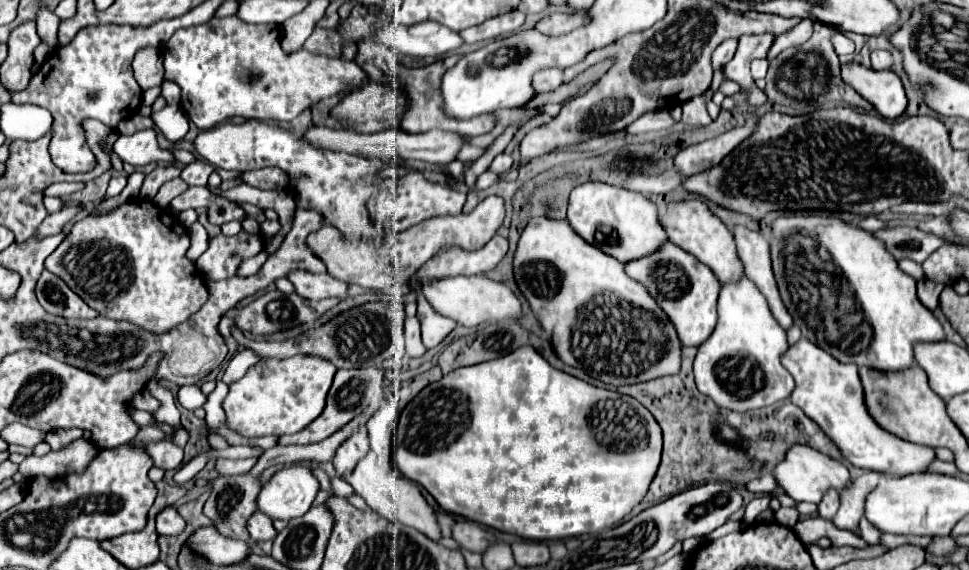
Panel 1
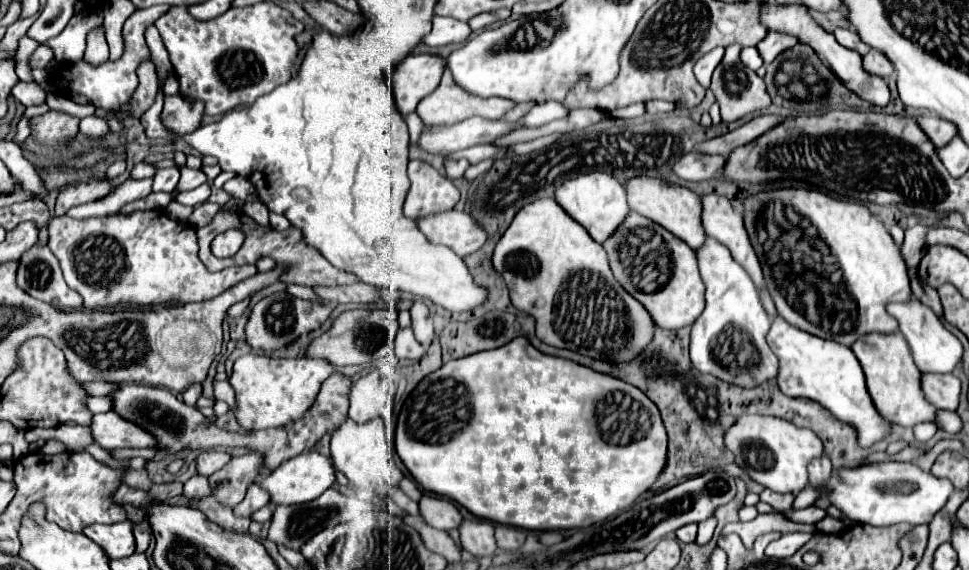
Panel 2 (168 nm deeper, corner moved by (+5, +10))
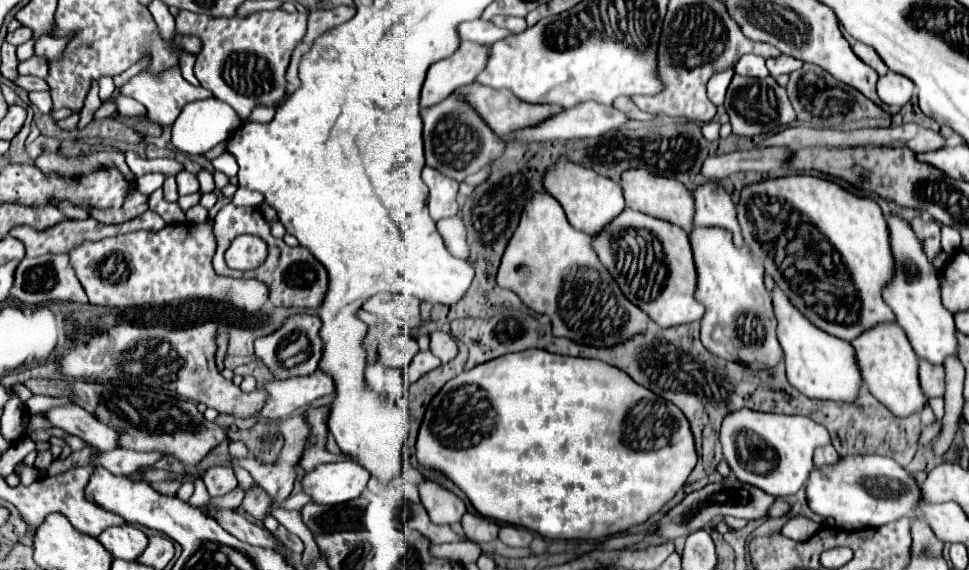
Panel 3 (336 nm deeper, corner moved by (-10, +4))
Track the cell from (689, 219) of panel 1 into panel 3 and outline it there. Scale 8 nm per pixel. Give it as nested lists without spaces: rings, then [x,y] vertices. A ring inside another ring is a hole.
[[[638,168],[638,170],[628,170],[628,172],[624,172],[624,176],[620,178],[620,186],[622,186],[624,200],[626,200],[626,206],[628,206],[628,208],[640,210],[640,212],[644,212],[644,214],[656,216],[656,218],[666,220],[666,222],[672,222],[672,224],[684,228],[686,232],[692,230],[694,200],[692,200],[690,190],[688,190],[682,182],[672,180],[672,178],[654,176],[654,174],[650,174],[650,172],[644,172],[642,168]]]

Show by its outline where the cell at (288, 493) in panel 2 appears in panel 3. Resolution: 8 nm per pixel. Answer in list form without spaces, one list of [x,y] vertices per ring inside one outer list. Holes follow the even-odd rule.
[[[356,460],[320,464],[314,472],[308,472],[302,480],[304,492],[314,498],[316,504],[344,504],[358,498],[370,480],[370,472],[360,468]]]

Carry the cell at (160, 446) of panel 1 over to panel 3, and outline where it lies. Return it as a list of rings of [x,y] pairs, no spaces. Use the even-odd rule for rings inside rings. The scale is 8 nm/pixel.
[[[56,406],[42,416],[54,426],[60,428],[72,436],[82,438],[86,444],[98,448],[98,450],[114,450],[118,448],[118,432],[108,428],[106,424],[98,422],[92,414],[78,406]]]

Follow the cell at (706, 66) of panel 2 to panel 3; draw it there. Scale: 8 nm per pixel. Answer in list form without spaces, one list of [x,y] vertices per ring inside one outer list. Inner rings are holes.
[[[724,70],[724,72],[710,78],[710,82],[708,82],[708,98],[710,98],[710,102],[714,106],[720,106],[724,102],[724,94],[726,94],[726,88],[728,88],[732,76],[734,76],[734,70]]]

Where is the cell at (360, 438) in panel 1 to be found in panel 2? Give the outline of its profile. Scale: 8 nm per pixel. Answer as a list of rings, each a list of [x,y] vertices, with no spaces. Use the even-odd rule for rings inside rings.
[[[377,370],[369,372],[363,378],[353,382],[349,400],[349,418],[353,422],[371,422],[373,418],[381,416],[385,406],[391,406],[395,398],[395,388],[389,380],[383,380]]]

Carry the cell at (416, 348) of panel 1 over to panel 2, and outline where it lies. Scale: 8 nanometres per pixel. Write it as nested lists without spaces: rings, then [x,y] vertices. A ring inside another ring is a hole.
[[[401,328],[395,336],[395,354],[397,354],[397,358],[417,360],[425,354],[425,348],[415,340],[411,328]]]

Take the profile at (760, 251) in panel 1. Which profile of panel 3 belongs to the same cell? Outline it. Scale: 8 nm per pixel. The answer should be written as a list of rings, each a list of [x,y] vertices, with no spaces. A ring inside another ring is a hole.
[[[720,182],[700,184],[694,192],[694,226],[720,226],[734,234],[734,244],[744,246],[736,208]]]

